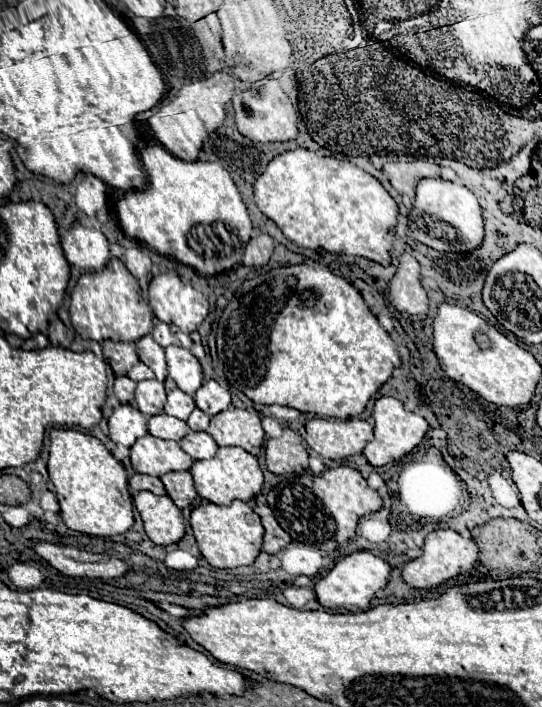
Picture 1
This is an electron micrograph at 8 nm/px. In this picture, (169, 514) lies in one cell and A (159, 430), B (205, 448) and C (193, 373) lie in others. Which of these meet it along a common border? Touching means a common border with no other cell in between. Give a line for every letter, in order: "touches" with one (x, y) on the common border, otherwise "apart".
A: apart
B: apart
C: apart

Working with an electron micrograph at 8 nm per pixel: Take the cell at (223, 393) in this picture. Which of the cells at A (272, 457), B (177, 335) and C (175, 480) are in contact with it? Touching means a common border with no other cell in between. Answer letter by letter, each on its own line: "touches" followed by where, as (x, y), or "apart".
A: apart
B: apart
C: apart

